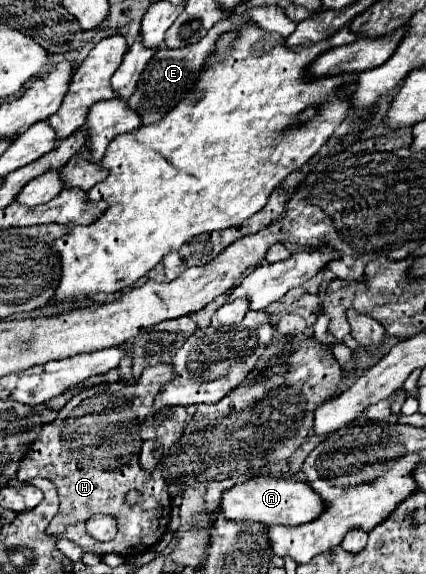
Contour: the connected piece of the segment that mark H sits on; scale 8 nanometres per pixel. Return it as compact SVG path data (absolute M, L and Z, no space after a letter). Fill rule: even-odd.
M160 363L148 367L136 383L146 385L146 395L134 397L134 401L126 407L118 407L98 415L48 423L38 433L38 439L30 443L16 473L16 479L28 481L32 477L46 477L56 485L60 509L46 527L50 535L54 535L56 539L70 539L80 545L82 551L92 551L96 555L118 553L122 557L140 555L162 539L172 513L172 501L166 489L168 483L161 471L144 471L138 463L138 457L142 447L140 443L144 443L146 439L160 439L167 452L178 441L178 437L182 437L188 417L184 407L170 407L160 413L150 411L154 397L172 377L174 371L170 365ZM132 489L140 493L140 501L136 505L126 505L126 495ZM96 513L112 515L118 521L118 533L110 543L100 543L86 533L86 521Z

